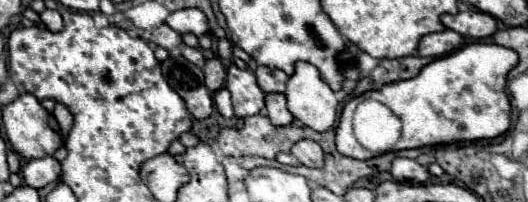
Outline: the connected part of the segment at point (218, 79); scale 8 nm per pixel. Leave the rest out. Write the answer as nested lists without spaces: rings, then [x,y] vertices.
[[[210,58],[210,60],[206,60],[204,74],[206,74],[206,86],[208,86],[208,90],[216,92],[216,90],[220,90],[220,88],[224,86],[226,68],[222,66],[220,58]]]

